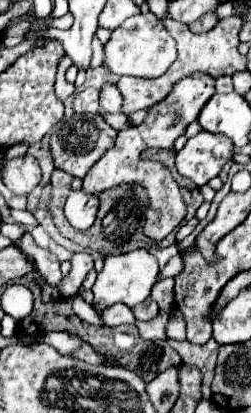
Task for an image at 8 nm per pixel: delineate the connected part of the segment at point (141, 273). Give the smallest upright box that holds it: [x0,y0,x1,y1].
[92,248,158,312]

